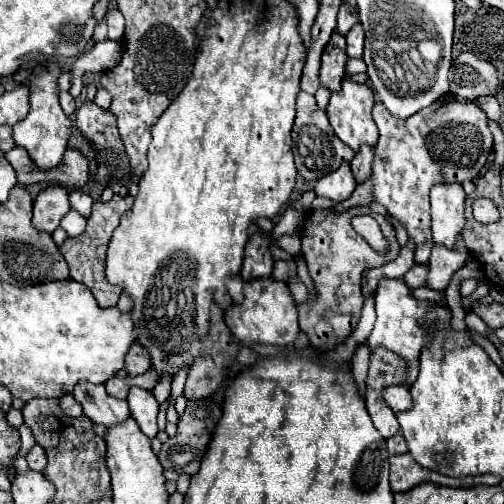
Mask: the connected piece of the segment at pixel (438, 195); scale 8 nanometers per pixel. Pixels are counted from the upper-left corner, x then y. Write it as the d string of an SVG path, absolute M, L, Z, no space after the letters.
M437 184L431 188L433 242L453 248L465 226L465 192L461 184Z

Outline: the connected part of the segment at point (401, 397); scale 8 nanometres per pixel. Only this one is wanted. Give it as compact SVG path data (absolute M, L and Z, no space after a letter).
M387 386L383 388L383 400L393 412L403 412L411 408L411 394L405 386Z

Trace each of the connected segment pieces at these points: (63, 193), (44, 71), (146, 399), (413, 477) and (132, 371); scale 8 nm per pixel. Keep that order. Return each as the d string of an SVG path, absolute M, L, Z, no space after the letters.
M49 186L43 190L33 204L33 226L39 232L53 234L59 228L61 218L71 210L67 190L61 186Z
M55 62L41 64L31 72L31 78L29 78L31 108L29 108L29 114L19 124L13 126L15 144L29 152L35 168L39 170L51 170L59 166L67 150L67 142L71 138L71 120L61 112L61 106L59 106L59 86L57 86L59 74L61 74L61 68Z
M131 388L127 396L127 404L131 410L131 418L139 424L141 432L149 438L157 436L157 412L159 404L155 396L149 390L143 388Z
M409 454L403 456L395 456L389 460L391 462L391 490L393 492L407 492L423 482L433 482L433 484L443 484L443 486L455 486L459 488L459 482L467 482L467 478L463 480L451 480L445 476L439 476L431 470L425 470L423 466L415 464L411 460Z
M133 344L125 356L125 370L129 376L139 376L143 372L147 372L151 366L151 358L149 352L141 346L141 344Z

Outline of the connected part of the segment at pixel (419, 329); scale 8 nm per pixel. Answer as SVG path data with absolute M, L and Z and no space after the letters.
M401 278L379 280L377 292L375 292L375 310L377 310L377 320L375 320L375 328L371 330L367 338L367 346L371 348L371 352L377 348L385 348L397 354L407 364L407 386L411 386L419 374L419 352L431 344L433 334L437 330L449 328L451 312L449 308L439 306L435 302L415 300L411 296L411 290Z

